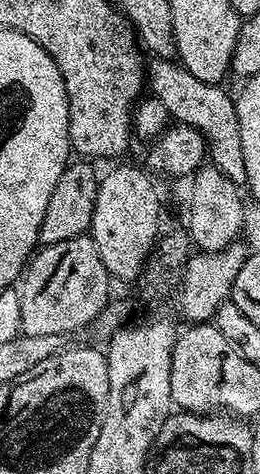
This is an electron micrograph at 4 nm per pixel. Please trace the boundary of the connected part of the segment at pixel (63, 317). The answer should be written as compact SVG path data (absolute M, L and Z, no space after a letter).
M89 234L80 237L68 237L68 241L56 241L56 245L45 245L27 263L20 279L18 300L20 301L21 334L24 335L60 335L69 336L69 331L78 331L95 322L98 314L111 302L110 283L112 276L104 269L100 253Z

